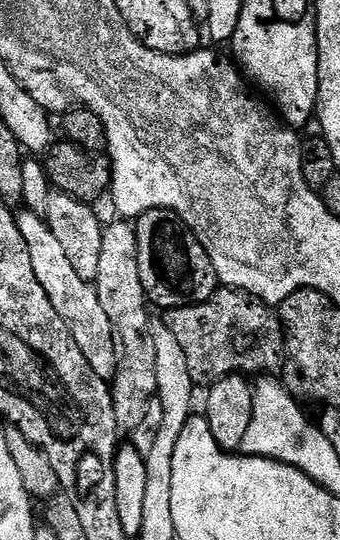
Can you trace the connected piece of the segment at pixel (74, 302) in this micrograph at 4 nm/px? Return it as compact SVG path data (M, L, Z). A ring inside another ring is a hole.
M23 209L17 215L20 236L24 236L24 244L28 244L28 256L32 256L32 268L36 272L36 280L40 280L40 288L48 292L48 300L52 300L52 308L56 308L59 316L66 321L76 344L80 342L111 342L115 332L110 326L107 313L100 304L97 289L91 283L80 280L80 276L72 268L64 248L52 236L52 228L48 228L45 217L33 210Z

